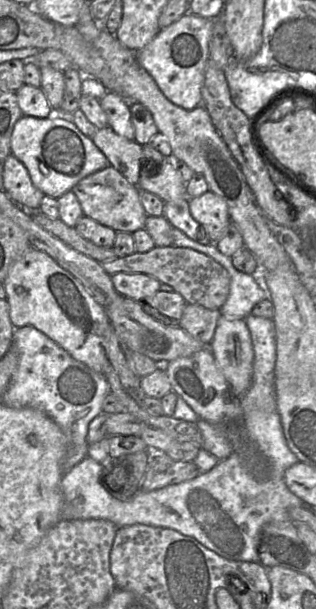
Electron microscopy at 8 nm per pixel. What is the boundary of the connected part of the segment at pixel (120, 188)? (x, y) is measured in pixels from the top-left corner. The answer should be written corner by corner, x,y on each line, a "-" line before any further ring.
107,166
80,180
72,189
77,196
83,214
116,232
133,233
145,229
147,214
140,202
139,188
131,184
114,167

